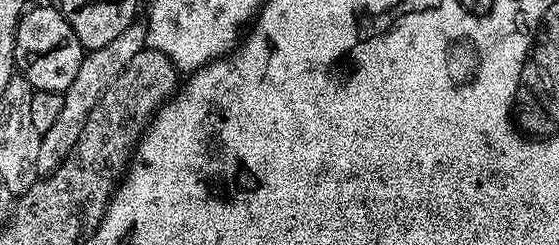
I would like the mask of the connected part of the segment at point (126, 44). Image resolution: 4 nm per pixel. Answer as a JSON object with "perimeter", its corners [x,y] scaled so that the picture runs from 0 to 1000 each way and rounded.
{"perimeter":[[[242,86],[227,102],[227,118],[220,118],[220,135],[206,151],[206,167],[184,184],[184,200],[170,200],[154,220],[152,245],[141,265],[141,298],[134,331],[127,331],[127,347],[113,380],[113,445],[106,457],[106,482],[98,494],[98,510],[91,510],[91,527],[84,527],[84,543],[73,551],[70,657],[66,661],[68,718],[79,722],[98,690],[106,690],[106,673],[134,608],[134,576],[141,576],[156,510],[156,478],[163,445],[170,445],[170,429],[184,396],[190,363],[213,314],[213,298],[220,298],[220,282],[227,282],[236,241],[252,208],[261,204],[261,192],[261,98]]]}

